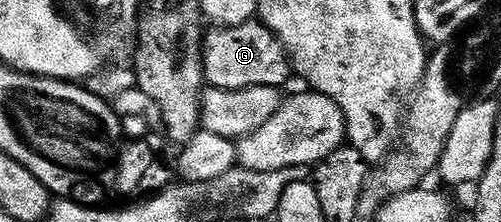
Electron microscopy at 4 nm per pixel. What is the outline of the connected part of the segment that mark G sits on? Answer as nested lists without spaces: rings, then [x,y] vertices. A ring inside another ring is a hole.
[[[252,20],[240,26],[221,26],[206,31],[203,40],[203,77],[208,87],[216,90],[247,88],[283,88],[293,78],[287,49],[262,21]]]

